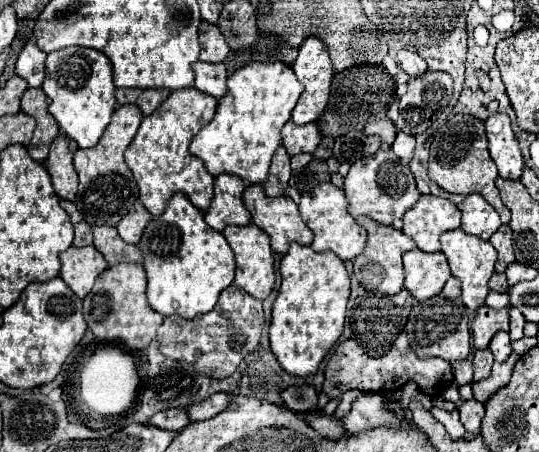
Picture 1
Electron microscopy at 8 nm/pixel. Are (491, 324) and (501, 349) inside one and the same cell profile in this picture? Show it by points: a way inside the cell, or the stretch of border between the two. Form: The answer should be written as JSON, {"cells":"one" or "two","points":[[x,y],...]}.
{"cells":"two","points":[[488,349],[489,342],[493,339],[493,336],[497,334],[497,332],[508,332]]}

